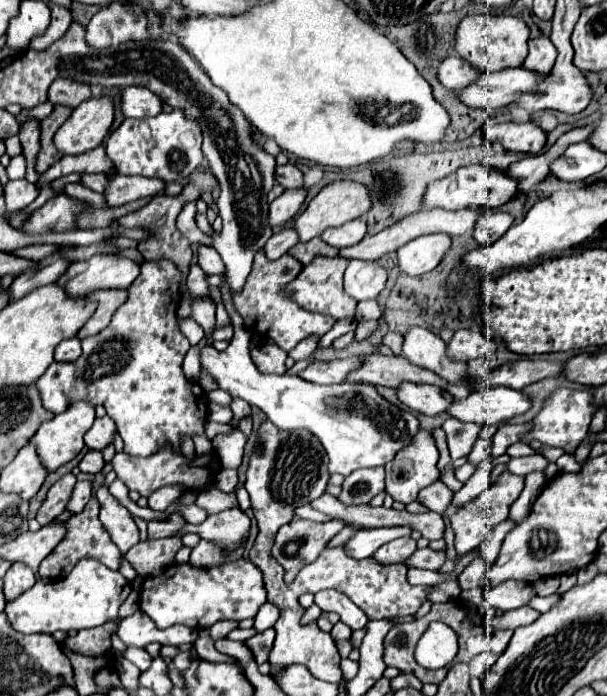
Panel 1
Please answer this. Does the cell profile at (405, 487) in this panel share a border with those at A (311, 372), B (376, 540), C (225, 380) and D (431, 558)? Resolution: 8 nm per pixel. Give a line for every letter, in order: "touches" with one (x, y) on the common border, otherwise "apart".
A: apart
B: apart
C: touches (403, 449)
D: apart

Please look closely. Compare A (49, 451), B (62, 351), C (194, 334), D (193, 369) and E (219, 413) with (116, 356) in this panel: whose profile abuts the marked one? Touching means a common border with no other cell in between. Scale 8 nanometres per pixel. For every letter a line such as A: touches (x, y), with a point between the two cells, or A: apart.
A: touches (75, 402)
B: touches (73, 360)
C: touches (182, 332)
D: touches (182, 368)
E: touches (207, 410)

